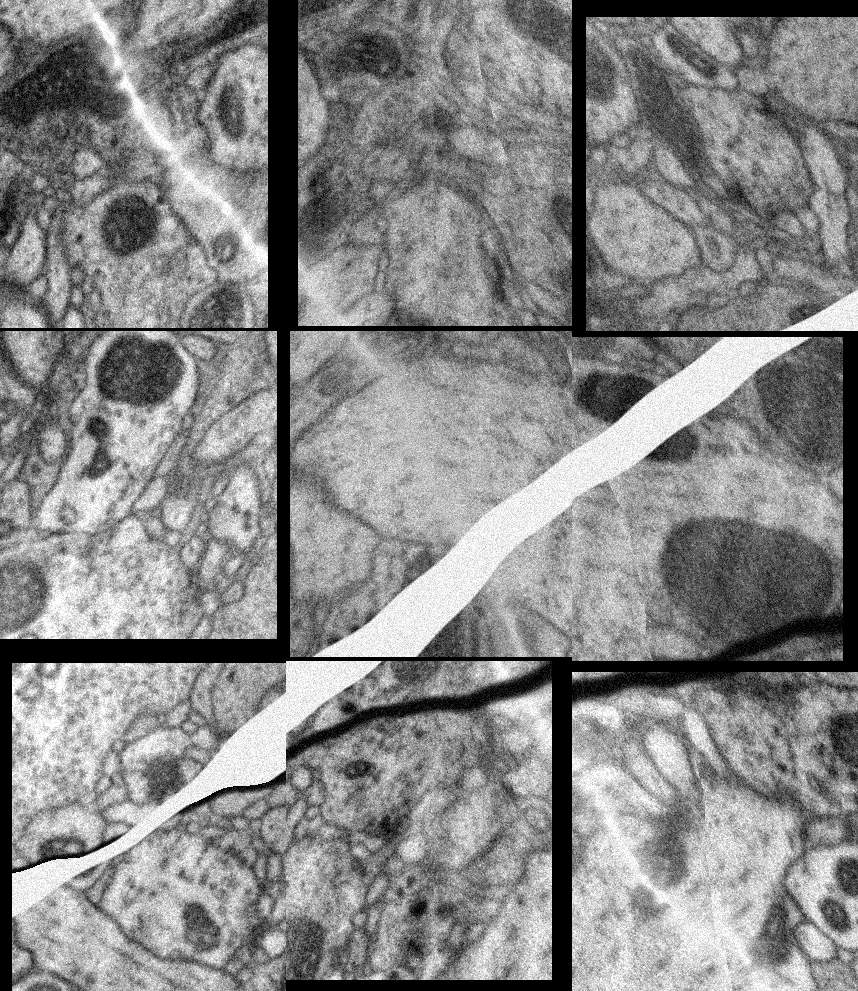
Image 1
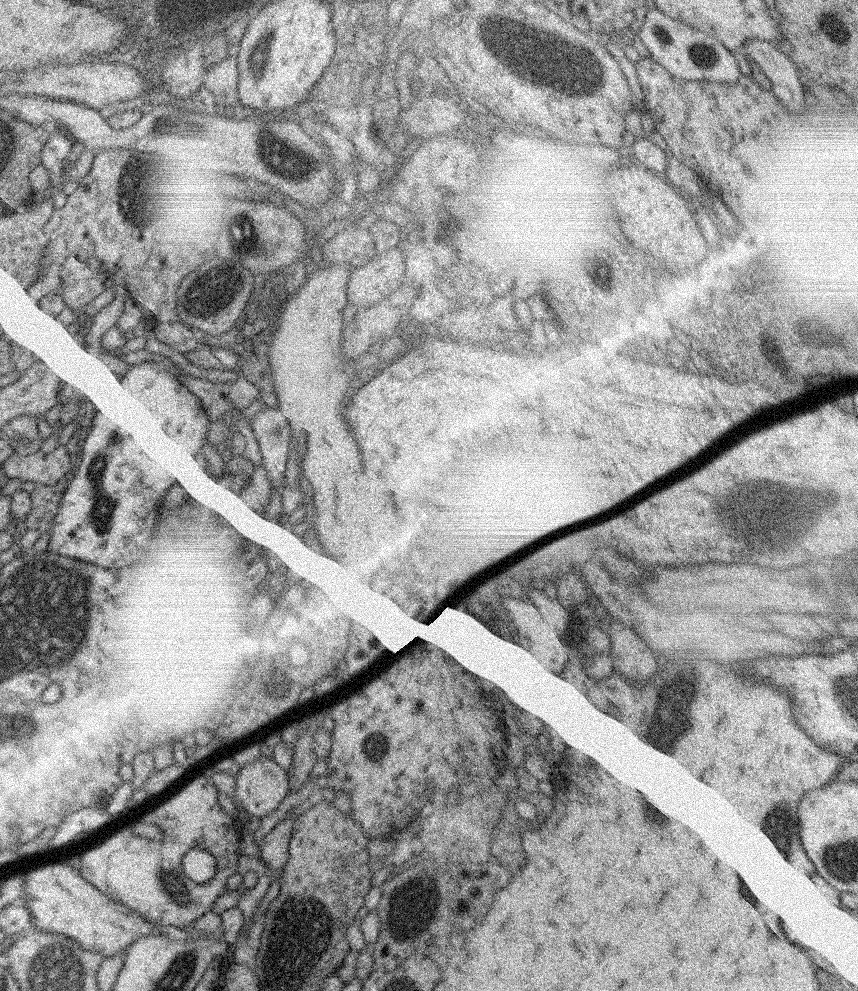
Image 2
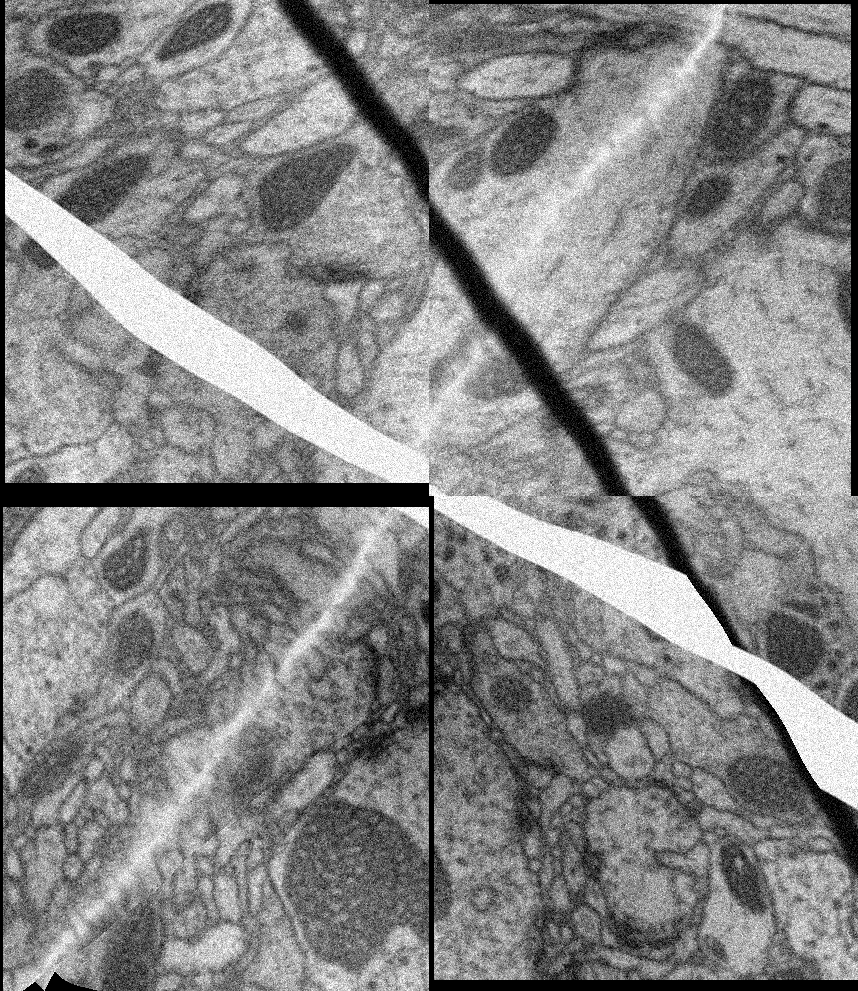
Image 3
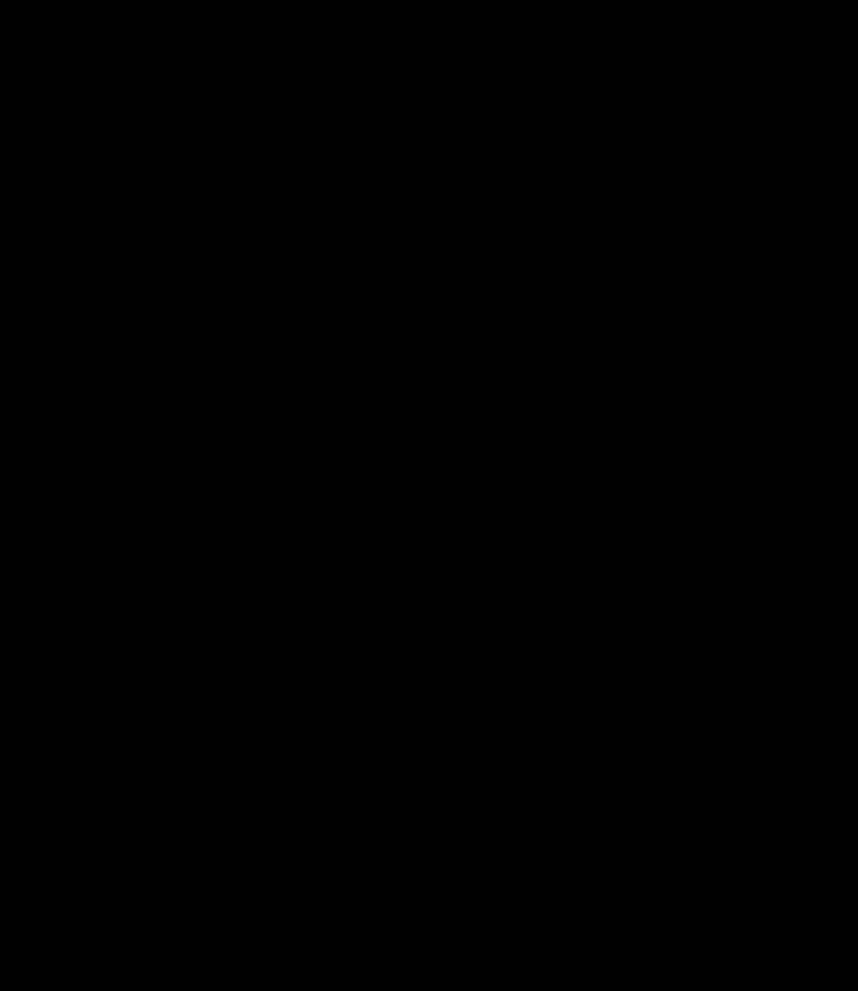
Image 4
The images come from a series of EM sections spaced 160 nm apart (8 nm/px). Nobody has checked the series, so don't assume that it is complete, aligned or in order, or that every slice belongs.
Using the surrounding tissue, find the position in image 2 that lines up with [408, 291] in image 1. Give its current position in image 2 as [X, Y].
[404, 282]

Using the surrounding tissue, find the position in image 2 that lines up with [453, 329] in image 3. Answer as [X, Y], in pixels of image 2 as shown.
[589, 403]

